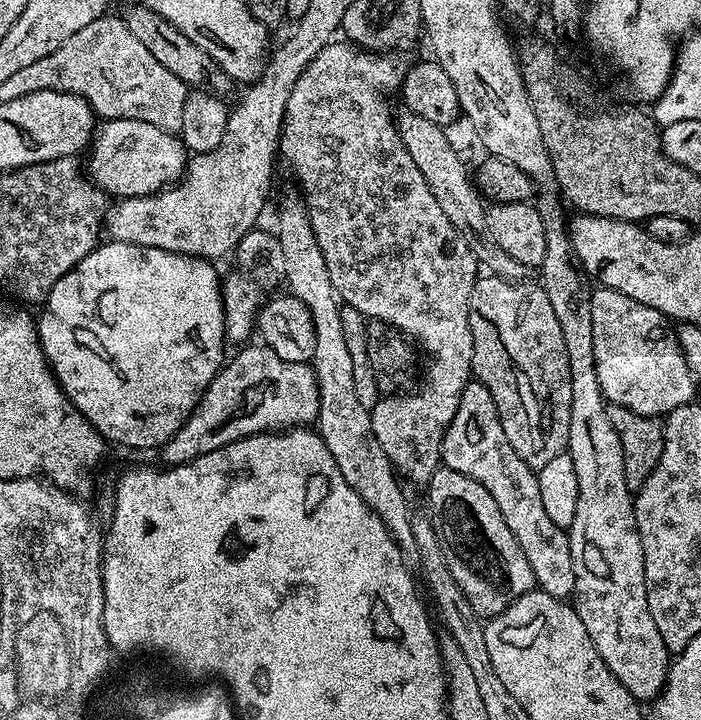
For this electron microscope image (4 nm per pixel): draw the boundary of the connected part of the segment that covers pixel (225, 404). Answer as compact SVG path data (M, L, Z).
M262 342L255 343L241 347L237 351L241 352L221 367L188 421L164 443L165 465L185 464L244 436L315 425L320 399L311 363L288 362Z

